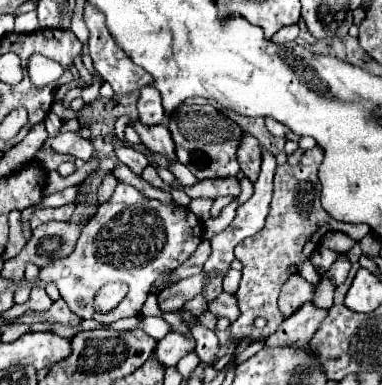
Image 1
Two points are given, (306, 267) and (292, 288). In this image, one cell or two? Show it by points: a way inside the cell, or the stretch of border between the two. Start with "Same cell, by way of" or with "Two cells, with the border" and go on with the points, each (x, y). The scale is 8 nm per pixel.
Two cells, with the border (297, 271), (299, 271), (300, 275), (304, 277), (304, 279), (307, 279), (307, 281), (314, 285), (315, 288)

